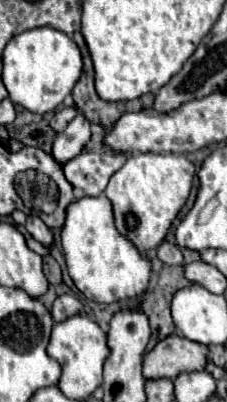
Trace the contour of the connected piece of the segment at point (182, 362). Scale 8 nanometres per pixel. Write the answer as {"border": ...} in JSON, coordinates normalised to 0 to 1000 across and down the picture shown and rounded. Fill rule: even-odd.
{"border":[[[744,836],[709,846],[630,891],[630,940],[753,940],[771,945],[797,925],[859,925],[903,915],[912,861],[841,851],[797,836]]]}

